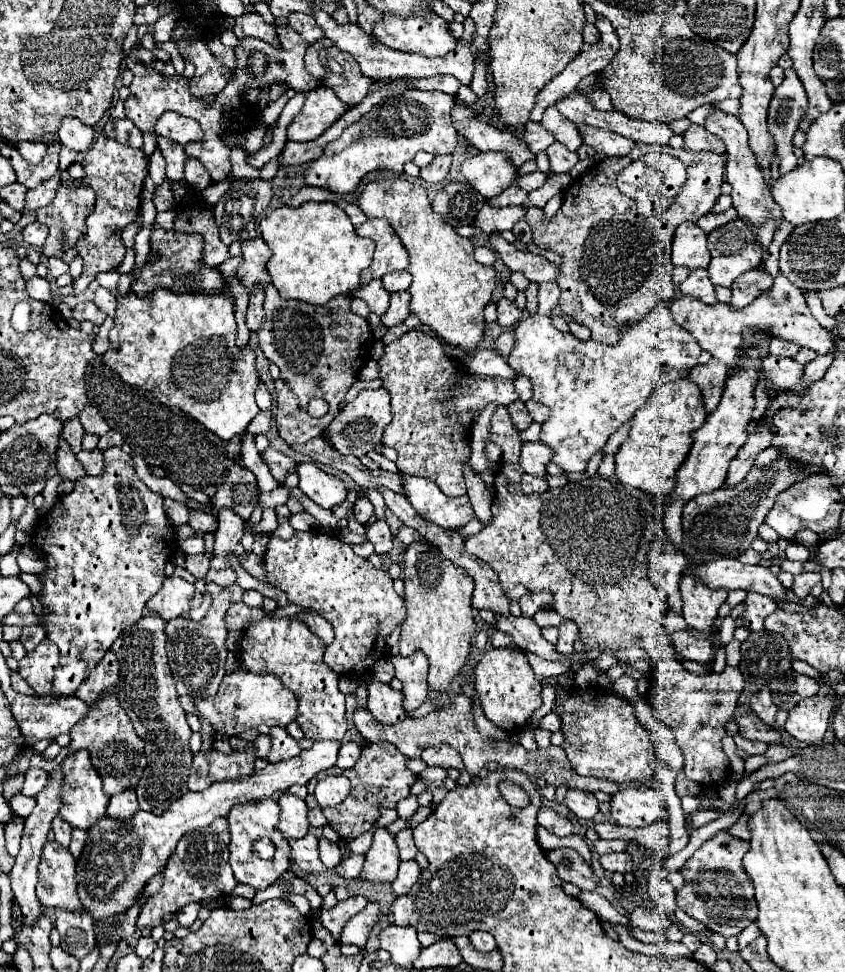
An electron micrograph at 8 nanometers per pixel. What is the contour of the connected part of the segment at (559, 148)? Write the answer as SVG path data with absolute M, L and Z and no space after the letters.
M554 141L548 149L546 149L548 157L550 157L550 171L552 173L570 173L570 169L578 163L578 155L570 149L566 149L562 143Z

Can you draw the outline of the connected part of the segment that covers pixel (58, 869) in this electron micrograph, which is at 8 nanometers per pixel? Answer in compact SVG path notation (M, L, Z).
M46 841L38 865L36 895L44 907L84 911L76 893L76 863L66 847Z

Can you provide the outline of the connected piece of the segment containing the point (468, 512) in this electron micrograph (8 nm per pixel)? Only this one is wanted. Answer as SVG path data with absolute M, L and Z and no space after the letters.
M404 477L404 495L412 507L428 521L436 523L446 531L456 531L464 527L472 517L474 509L466 495L446 497L436 483L420 477Z

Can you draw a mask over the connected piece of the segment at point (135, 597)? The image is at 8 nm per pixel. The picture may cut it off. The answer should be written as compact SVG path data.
M112 447L112 449L106 449L104 451L104 473L102 477L80 477L76 481L76 487L70 495L62 495L54 509L46 515L40 517L38 521L38 527L34 529L32 533L32 543L44 553L44 561L46 561L46 571L42 571L40 575L44 577L42 581L42 589L40 589L40 595L38 595L38 603L40 607L44 609L44 613L40 615L42 623L40 627L46 631L46 637L50 641L54 641L60 649L60 665L56 669L56 675L52 679L52 697L70 697L78 691L80 683L86 679L88 671L104 657L104 653L112 647L112 643L118 639L120 631L126 627L126 625L132 625L136 621L142 619L144 615L144 607L146 603L150 601L150 597L154 597L154 593L158 593L158 589L162 587L164 579L166 579L166 573L164 573L164 565L166 561L174 555L176 551L176 535L174 535L174 525L170 523L170 519L166 517L164 513L164 507L162 507L162 497L160 493L154 493L150 491L142 481L140 477L136 475L136 469L134 469L134 463L132 463L132 457L128 453L124 453L120 447Z

